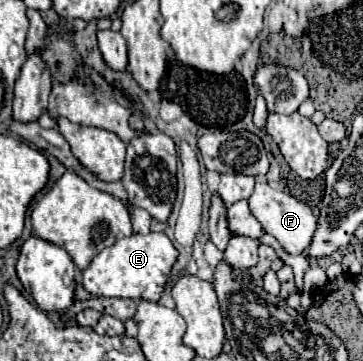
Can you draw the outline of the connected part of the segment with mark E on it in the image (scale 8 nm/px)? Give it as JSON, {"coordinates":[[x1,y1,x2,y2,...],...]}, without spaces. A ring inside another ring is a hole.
{"coordinates":[[134,233,130,237,116,241,112,247,106,247,90,261,90,265,82,271,82,287,92,295,158,301,160,287,168,281,176,257,178,251,174,249,166,233]]}

